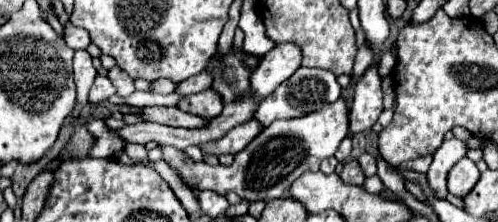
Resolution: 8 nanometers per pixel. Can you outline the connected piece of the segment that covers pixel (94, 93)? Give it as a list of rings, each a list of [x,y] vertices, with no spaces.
[[[96,77],[94,79],[94,85],[92,85],[92,89],[90,89],[90,103],[104,103],[104,101],[108,101],[112,95],[116,93],[116,89],[114,89],[114,85],[112,85],[112,81],[108,79],[108,77]]]

